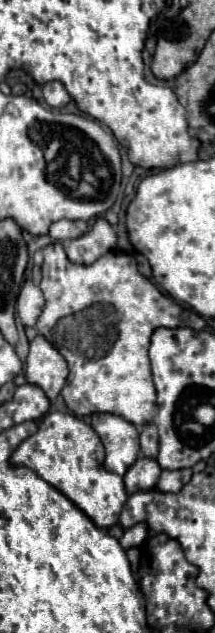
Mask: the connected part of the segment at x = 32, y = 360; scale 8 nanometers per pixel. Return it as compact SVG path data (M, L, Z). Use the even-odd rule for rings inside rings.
M36 336L30 342L30 354L26 358L26 380L44 390L50 402L56 400L68 378L68 364L62 354L44 340Z

